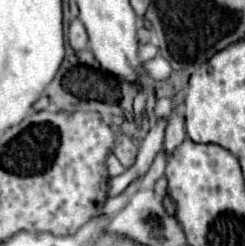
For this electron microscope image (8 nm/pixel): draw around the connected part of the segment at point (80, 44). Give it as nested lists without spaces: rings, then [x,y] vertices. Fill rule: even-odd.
[[[73,20],[71,28],[69,28],[69,44],[75,52],[85,50],[87,48],[87,32],[85,26],[81,24],[81,20]]]

